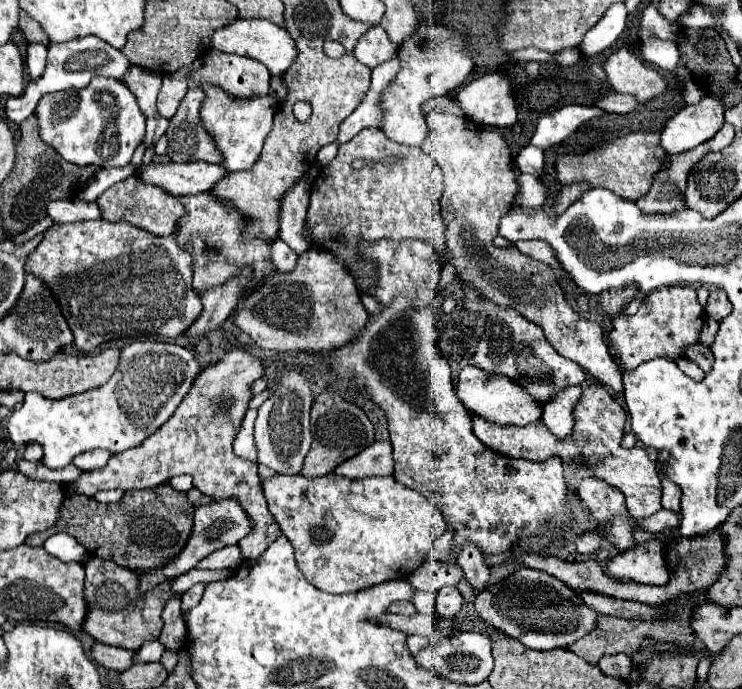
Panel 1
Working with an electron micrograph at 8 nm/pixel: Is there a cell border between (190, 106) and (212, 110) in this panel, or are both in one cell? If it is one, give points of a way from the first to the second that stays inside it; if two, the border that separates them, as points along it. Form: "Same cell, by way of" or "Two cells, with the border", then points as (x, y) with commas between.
Two cells, with the border (201, 85), (205, 92), (205, 104), (201, 109), (203, 127), (206, 127), (211, 139), (214, 139), (215, 145), (223, 154), (223, 164), (221, 165)

